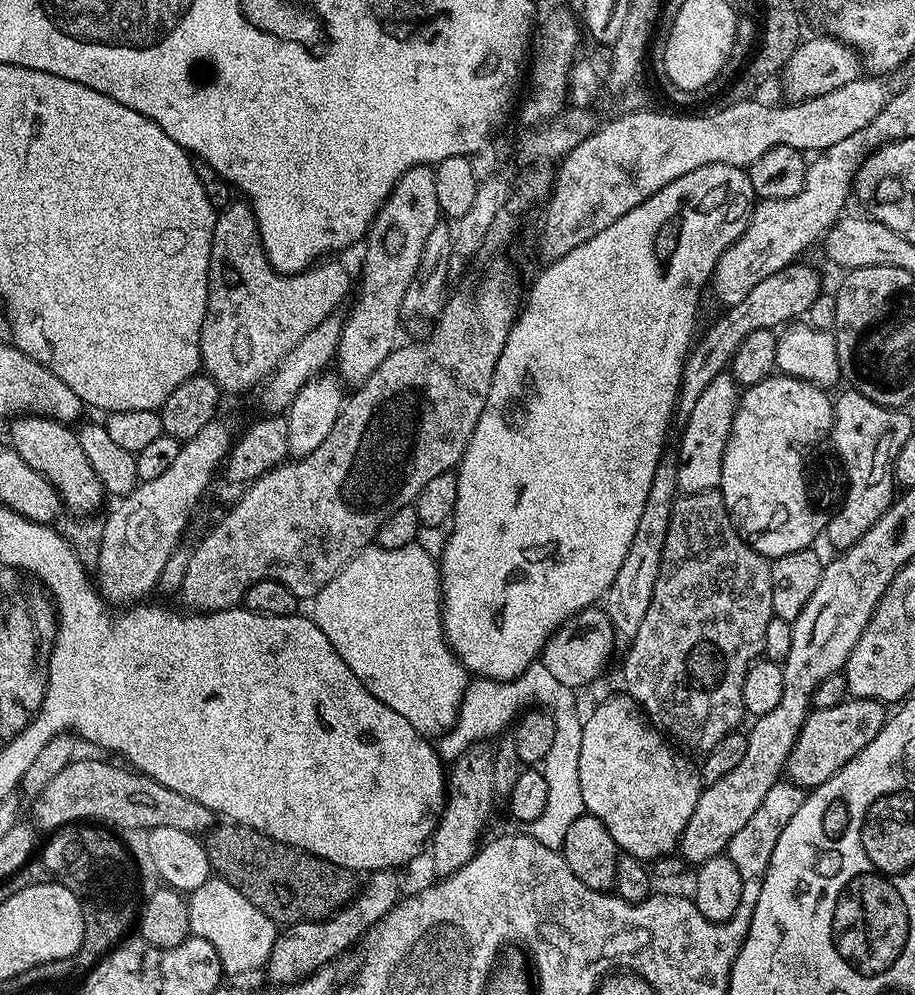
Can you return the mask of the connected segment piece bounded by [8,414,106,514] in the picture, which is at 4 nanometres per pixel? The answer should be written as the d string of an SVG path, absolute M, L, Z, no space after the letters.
M25 414L15 417L9 424L12 424L8 428L8 436L12 439L9 440L10 447L19 454L22 462L26 462L26 466L38 470L38 474L45 476L56 487L57 492L60 493L63 507L72 514L95 513L97 511L96 507L103 500L106 500L106 493L98 474L94 474L94 466L90 466L86 454L82 451L79 435L69 425L59 424L57 420L51 420L45 416Z

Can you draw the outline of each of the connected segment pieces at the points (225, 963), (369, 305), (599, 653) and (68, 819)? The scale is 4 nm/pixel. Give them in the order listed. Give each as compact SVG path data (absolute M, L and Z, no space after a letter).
M209 878L198 886L187 897L189 910L189 930L191 935L198 938L206 938L214 946L214 950L220 959L220 967L225 973L228 972L252 972L255 968L263 969L270 958L270 950L274 946L278 935L278 926L258 906L254 906L244 895L230 882L219 878Z
M426 164L406 170L368 228L362 244L364 265L360 268L360 289L357 292L355 289L348 321L343 321L334 359L335 371L345 385L364 384L398 347L396 335L402 332L402 298L406 298L410 282L414 282L430 230L442 220L434 187L435 173L435 167Z
M600 606L586 608L572 617L568 616L564 624L556 628L541 652L540 662L562 685L573 690L580 690L580 687L596 679L601 674L612 656L614 646L616 646L615 632L607 612Z
M74 758L33 799L35 827L42 832L54 832L72 823L99 822L141 832L168 826L195 835L207 833L215 825L215 813L202 803L171 790L144 773L124 768L96 758Z

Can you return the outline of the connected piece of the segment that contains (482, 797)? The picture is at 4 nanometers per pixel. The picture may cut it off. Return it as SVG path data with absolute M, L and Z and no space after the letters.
M470 746L461 756L457 756L451 761L450 767L446 772L446 799L444 802L444 811L440 814L440 821L436 824L436 831L432 834L430 841L430 852L432 848L432 868L440 878L452 876L481 847L482 839L480 835L484 832L484 823L488 820L488 815L492 812L492 800L494 801L494 762L492 761L494 752L488 746Z

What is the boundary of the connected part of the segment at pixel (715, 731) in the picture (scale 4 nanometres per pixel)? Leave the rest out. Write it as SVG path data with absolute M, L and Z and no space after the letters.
M719 491L699 492L698 494L690 494L689 496L677 495L676 501L672 503L672 517L670 518L670 530L666 530L666 546L662 546L662 562L658 566L658 582L654 582L654 598L650 598L650 610L646 610L646 618L642 618L642 626L638 626L638 634L634 634L634 638L627 645L628 653L624 656L624 684L627 695L631 696L637 704L644 710L645 716L661 733L667 734L673 741L681 740L688 748L693 748L699 754L707 754L710 750L714 750L714 746L718 746L718 742L722 742L722 738L726 738L731 732L737 731L741 727L740 723L746 720L744 703L742 702L742 682L746 682L746 674L750 670L750 666L755 660L764 656L764 639L766 638L766 626L772 621L772 599L770 598L770 570L771 563L765 557L759 556L747 542L740 536L740 531L732 524L730 514L724 505L724 498Z

